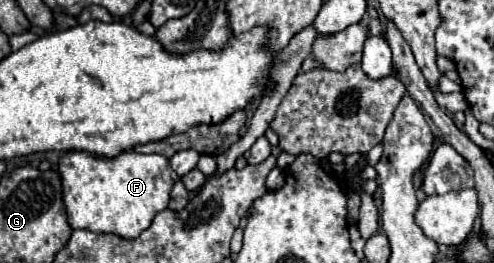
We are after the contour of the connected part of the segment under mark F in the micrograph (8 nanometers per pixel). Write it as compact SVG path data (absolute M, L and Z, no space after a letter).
M72 151L60 159L58 171L62 175L64 203L68 211L68 223L72 225L72 229L114 233L122 239L136 239L144 229L150 227L154 215L168 207L172 185L178 181L178 175L174 173L170 161L164 155L144 155L136 151L122 151L116 157L98 157L88 151Z

